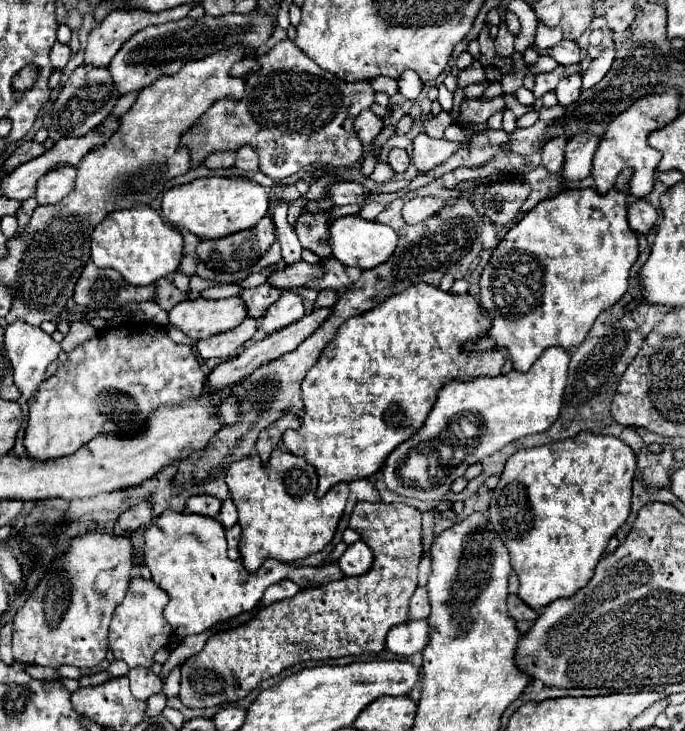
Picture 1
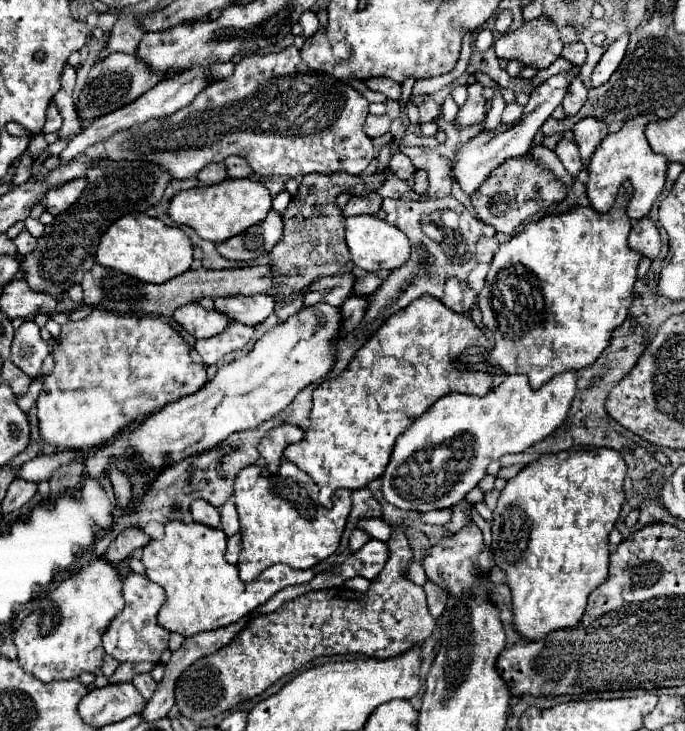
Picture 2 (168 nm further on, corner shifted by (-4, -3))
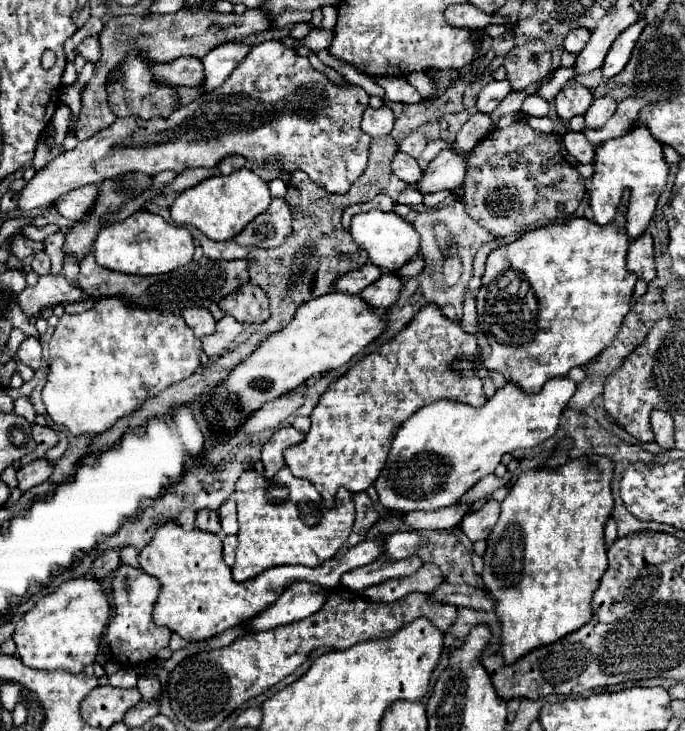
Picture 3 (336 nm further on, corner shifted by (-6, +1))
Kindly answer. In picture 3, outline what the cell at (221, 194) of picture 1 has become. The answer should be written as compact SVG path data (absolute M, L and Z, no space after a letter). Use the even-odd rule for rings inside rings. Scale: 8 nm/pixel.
M242 168L228 176L222 176L222 174L210 176L208 180L196 184L194 188L188 188L182 194L178 194L178 198L170 206L170 216L180 226L186 226L186 224L196 226L210 240L226 242L238 236L252 218L262 214L268 208L270 200L272 198L270 198L268 184L260 176L256 176L252 170Z

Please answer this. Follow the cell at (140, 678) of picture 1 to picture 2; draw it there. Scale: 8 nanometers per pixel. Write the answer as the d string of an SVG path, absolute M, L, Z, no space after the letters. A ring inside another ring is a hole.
M136 674L134 680L132 680L132 684L134 684L136 690L142 694L144 700L150 700L152 694L154 694L154 690L156 690L156 686L158 686L158 684L152 680L150 674Z

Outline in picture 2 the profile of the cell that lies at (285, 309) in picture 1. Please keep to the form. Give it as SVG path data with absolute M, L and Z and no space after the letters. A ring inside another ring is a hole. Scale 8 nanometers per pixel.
M344 274L344 276L324 276L322 280L316 280L304 292L304 306L314 306L318 302L342 306L342 302L352 292L354 278L356 278L354 274Z

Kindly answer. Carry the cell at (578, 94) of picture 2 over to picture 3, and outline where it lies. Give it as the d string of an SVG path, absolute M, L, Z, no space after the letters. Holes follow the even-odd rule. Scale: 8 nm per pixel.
M576 80L566 82L566 86L556 94L554 98L556 102L556 112L560 118L570 120L574 116L582 116L586 114L586 110L592 104L592 94L588 88L584 88L582 84L578 84Z

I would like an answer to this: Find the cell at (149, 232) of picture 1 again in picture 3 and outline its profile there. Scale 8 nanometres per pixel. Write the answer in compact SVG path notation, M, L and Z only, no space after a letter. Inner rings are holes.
M136 212L120 224L116 222L104 226L94 240L92 254L96 258L96 264L100 264L102 268L122 274L154 276L186 266L192 260L194 242L184 226L168 224L162 216L150 212Z

